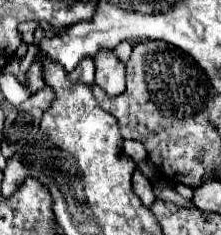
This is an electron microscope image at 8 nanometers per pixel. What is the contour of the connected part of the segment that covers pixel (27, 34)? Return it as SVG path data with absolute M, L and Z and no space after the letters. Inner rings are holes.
M26 21L26 23L20 23L20 33L22 33L22 39L24 39L24 43L34 43L34 31L40 27L40 23L38 21Z

